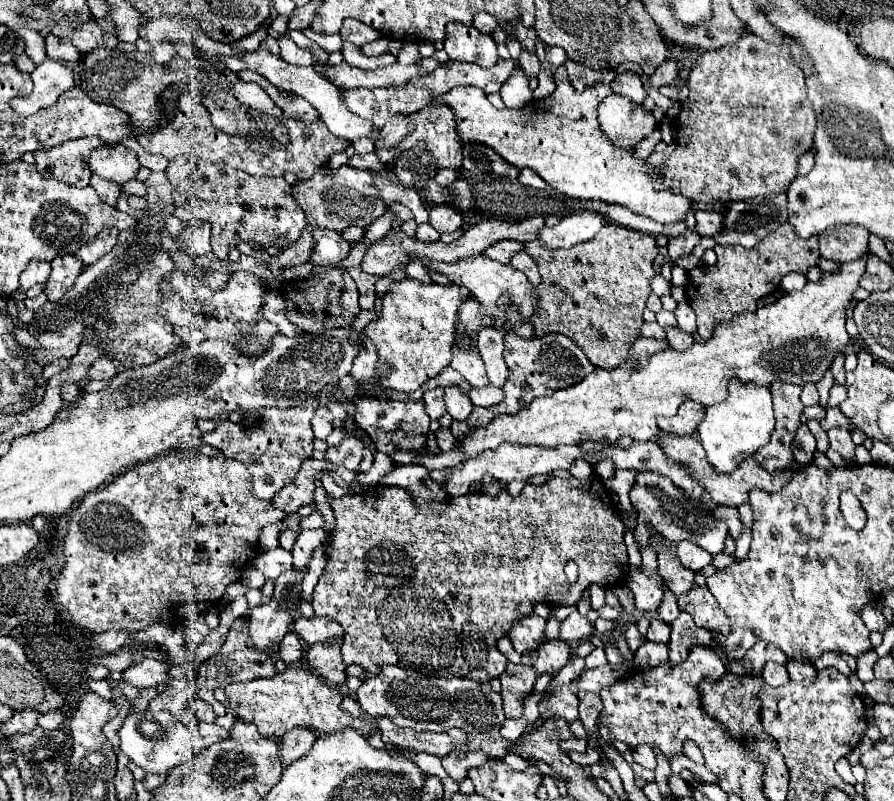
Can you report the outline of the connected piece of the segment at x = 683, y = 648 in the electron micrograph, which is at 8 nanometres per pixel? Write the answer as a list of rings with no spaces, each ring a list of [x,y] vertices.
[[[681,613],[677,617],[677,621],[671,625],[671,639],[669,639],[669,665],[675,667],[675,665],[681,665],[689,651],[695,647],[695,645],[703,645],[703,647],[711,647],[711,649],[717,649],[721,653],[721,661],[723,665],[727,667],[729,665],[729,659],[727,655],[719,649],[719,643],[711,637],[711,633],[707,629],[701,629],[695,625],[693,617],[689,613]]]

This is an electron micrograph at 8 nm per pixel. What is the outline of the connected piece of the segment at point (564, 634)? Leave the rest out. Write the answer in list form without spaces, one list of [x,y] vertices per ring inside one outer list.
[[[573,611],[563,623],[561,623],[561,639],[567,643],[589,639],[595,633],[595,625],[583,617],[579,611]]]

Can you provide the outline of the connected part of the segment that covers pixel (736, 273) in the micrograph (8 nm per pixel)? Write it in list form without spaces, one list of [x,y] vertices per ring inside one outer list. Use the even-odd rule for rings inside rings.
[[[783,223],[779,229],[769,233],[759,247],[745,249],[741,245],[717,245],[717,263],[715,265],[697,265],[689,271],[689,281],[685,287],[689,305],[697,315],[697,333],[701,339],[709,339],[715,321],[725,321],[741,311],[755,311],[757,299],[773,293],[781,279],[791,273],[807,273],[811,265],[817,265],[819,259],[819,237],[801,239],[789,223]]]

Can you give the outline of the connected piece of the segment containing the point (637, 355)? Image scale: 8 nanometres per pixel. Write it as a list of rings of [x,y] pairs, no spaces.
[[[639,337],[633,343],[633,349],[629,349],[628,358],[630,358],[636,365],[645,365],[647,359],[657,353],[657,351],[665,351],[671,349],[667,339],[645,339]]]

